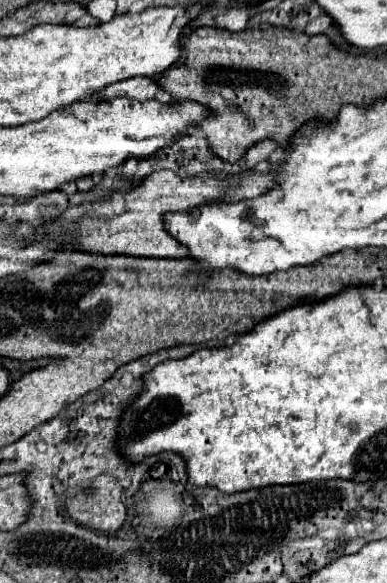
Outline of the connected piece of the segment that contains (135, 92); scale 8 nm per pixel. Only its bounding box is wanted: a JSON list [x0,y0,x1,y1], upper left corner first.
[99,77,161,101]

